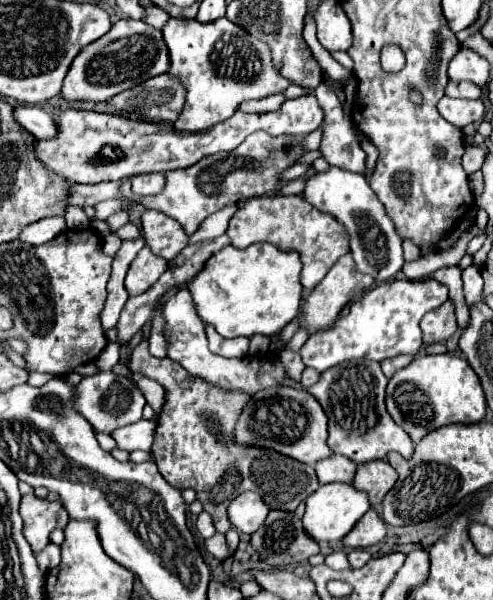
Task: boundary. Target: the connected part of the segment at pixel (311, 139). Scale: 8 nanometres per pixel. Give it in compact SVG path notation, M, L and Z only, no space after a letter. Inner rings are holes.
M321 128L313 131L302 141L304 151L318 150L322 138L323 132Z

